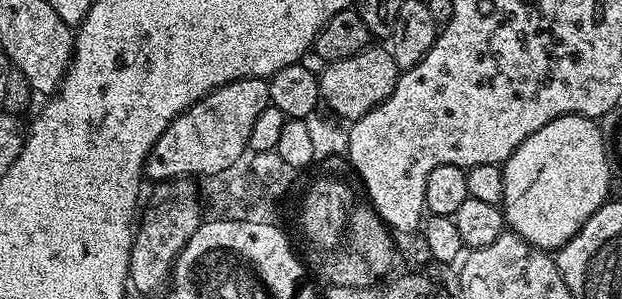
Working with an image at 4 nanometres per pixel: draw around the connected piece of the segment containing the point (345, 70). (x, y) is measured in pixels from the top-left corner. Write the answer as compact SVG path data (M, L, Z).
M370 46L349 59L334 60L320 69L321 98L324 107L352 122L363 117L388 98L397 84L401 69L386 47Z

